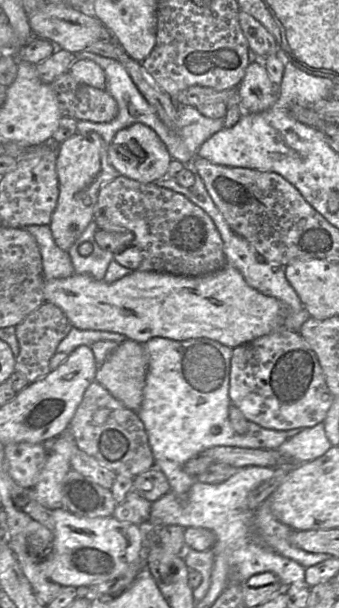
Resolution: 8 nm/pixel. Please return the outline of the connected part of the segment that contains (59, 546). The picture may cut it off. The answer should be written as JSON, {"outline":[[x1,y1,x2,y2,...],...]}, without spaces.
{"outline":[[63,507,52,510,51,515,54,521,54,546,50,554,40,556,42,559,39,560,50,560,49,578,61,586,90,586,115,579,141,556,144,528,138,525,119,521,114,516,79,517]]}

